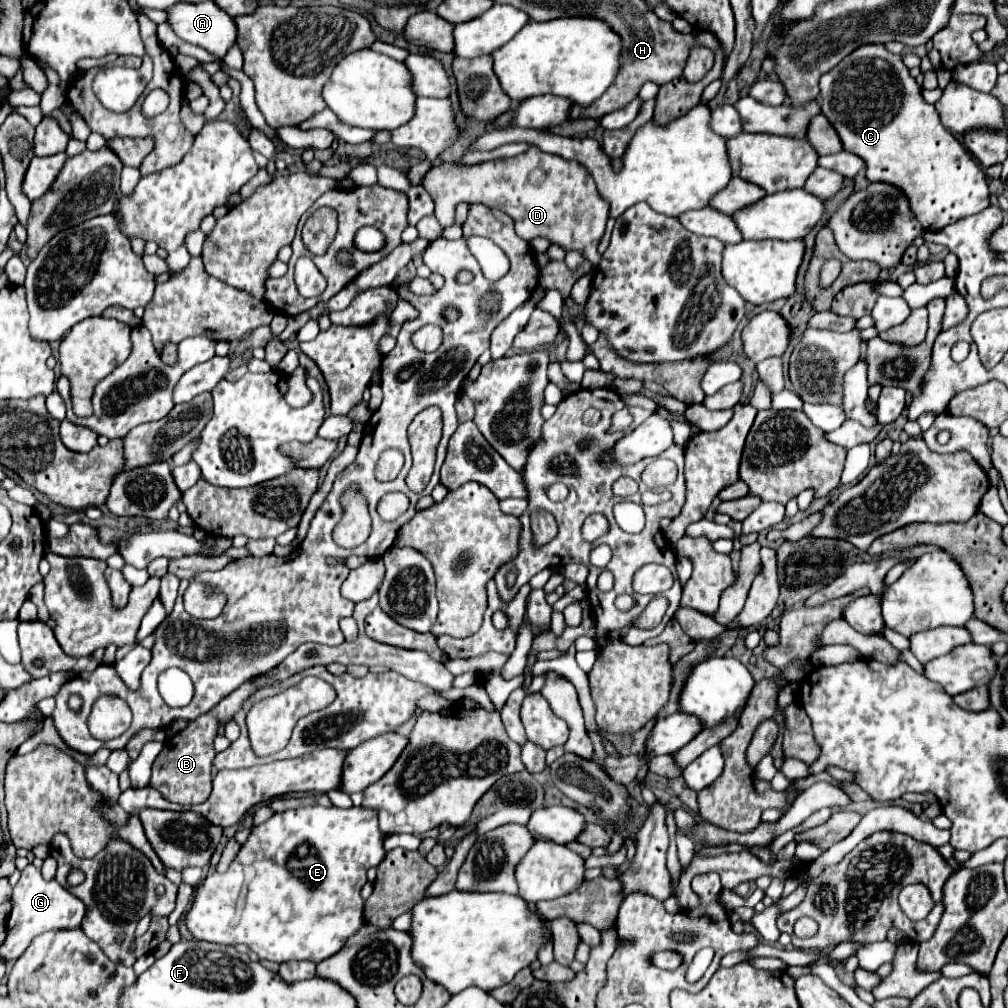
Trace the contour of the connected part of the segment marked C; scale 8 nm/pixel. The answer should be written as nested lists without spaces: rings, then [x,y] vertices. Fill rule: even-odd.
[[[864,45],[852,55],[842,59],[832,71],[820,79],[820,109],[836,129],[842,149],[858,155],[866,165],[868,183],[882,181],[898,187],[926,231],[938,231],[962,217],[974,215],[990,205],[990,191],[986,185],[986,175],[974,161],[974,157],[964,151],[962,143],[942,127],[938,111],[928,105],[922,97],[922,89],[910,75],[908,67],[902,63],[900,55],[892,55],[884,45]]]

